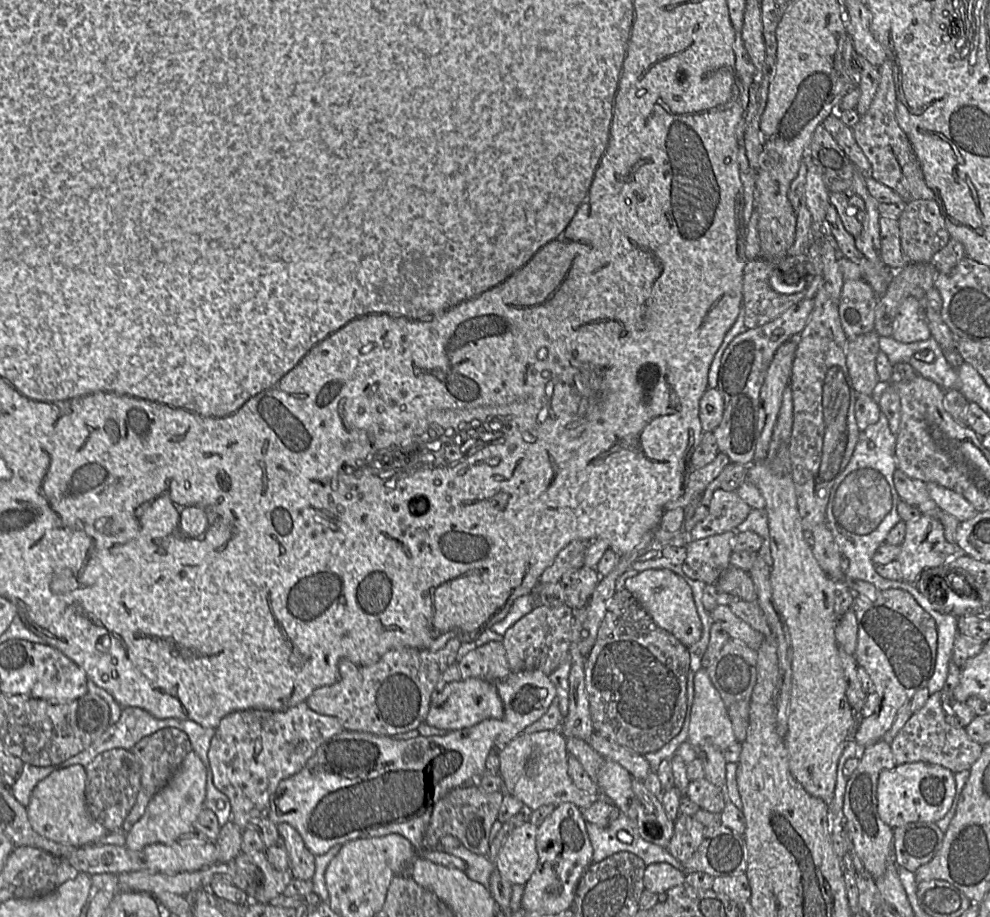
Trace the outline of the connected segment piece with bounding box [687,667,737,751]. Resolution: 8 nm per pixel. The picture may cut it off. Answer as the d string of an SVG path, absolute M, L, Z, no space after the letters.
M704 667L694 676L694 699L687 741L694 748L711 743L721 751L737 742L725 704Z

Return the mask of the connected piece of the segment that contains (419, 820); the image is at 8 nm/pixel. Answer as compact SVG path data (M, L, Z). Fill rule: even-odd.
M427 810L424 814L418 817L371 830L365 833L361 838L373 838L382 837L389 834L399 834L408 839L419 852L423 850L422 840L430 818L431 810Z

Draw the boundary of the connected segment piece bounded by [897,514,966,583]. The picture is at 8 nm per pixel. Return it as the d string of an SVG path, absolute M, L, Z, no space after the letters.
M922 514L906 522L906 533L897 560L902 581L913 583L923 570L938 567L966 552L945 539L944 526L935 517Z

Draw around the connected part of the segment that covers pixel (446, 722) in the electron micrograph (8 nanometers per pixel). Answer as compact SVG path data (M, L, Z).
M469 678L450 682L432 699L425 723L446 731L470 728L486 719L502 719L503 702L494 682Z

